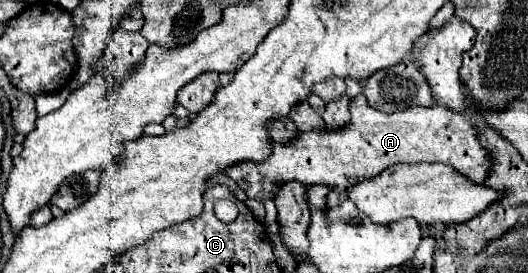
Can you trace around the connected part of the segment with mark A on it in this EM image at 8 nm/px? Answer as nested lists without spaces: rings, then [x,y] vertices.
[[[360,95],[352,101],[352,123],[350,125],[346,125],[338,131],[300,133],[298,139],[290,145],[274,143],[268,161],[264,161],[264,163],[244,161],[244,163],[238,163],[234,167],[228,167],[226,175],[232,177],[248,197],[258,199],[258,201],[272,199],[276,195],[278,187],[286,181],[300,181],[306,187],[322,183],[322,185],[330,185],[332,189],[336,189],[340,193],[348,193],[350,179],[376,177],[378,173],[382,173],[384,169],[388,169],[390,165],[396,165],[396,163],[422,163],[422,161],[426,161],[426,163],[446,163],[446,165],[454,167],[456,171],[460,171],[462,175],[466,175],[470,181],[484,183],[488,179],[490,169],[492,169],[492,159],[490,159],[490,151],[480,145],[478,137],[480,137],[480,131],[474,125],[474,121],[470,121],[470,117],[452,113],[444,105],[412,107],[412,109],[406,109],[406,111],[396,111],[392,115],[386,115],[386,113],[380,113],[376,109],[370,109],[366,105],[366,99]]]

